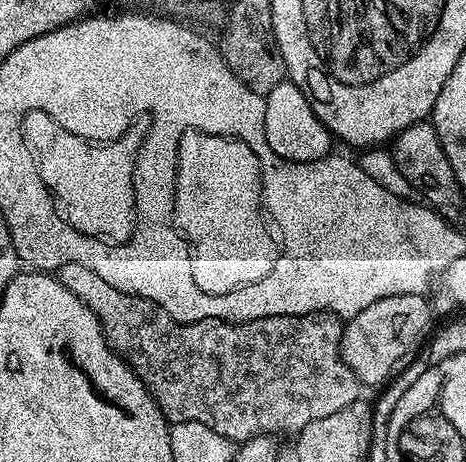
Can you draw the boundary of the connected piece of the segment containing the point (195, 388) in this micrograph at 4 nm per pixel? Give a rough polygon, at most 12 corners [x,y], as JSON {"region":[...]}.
{"region":[[58,271],[169,423],[233,444],[361,397],[331,312],[176,322]]}

